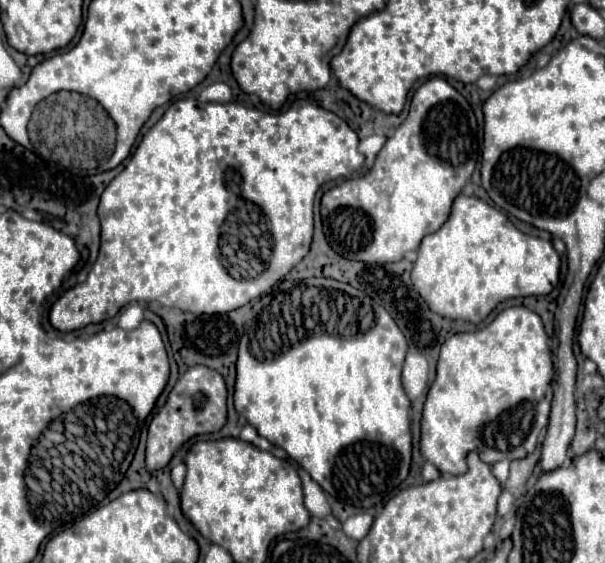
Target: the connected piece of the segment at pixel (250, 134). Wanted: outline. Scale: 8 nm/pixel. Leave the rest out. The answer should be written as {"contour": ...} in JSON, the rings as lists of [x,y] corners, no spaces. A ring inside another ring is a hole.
{"contour":[[[184,97],[175,101],[165,111],[165,115],[143,137],[143,141],[139,143],[139,147],[133,153],[127,167],[103,191],[101,203],[99,203],[103,249],[99,251],[99,257],[97,257],[87,281],[67,290],[55,301],[55,305],[51,307],[51,315],[49,315],[51,325],[59,331],[83,329],[89,323],[101,323],[105,319],[115,317],[117,311],[123,307],[123,303],[129,303],[129,301],[139,301],[139,303],[157,301],[165,307],[177,307],[177,309],[183,309],[183,311],[189,311],[195,315],[229,313],[233,309],[247,305],[251,299],[263,295],[269,287],[279,283],[309,253],[309,247],[313,241],[313,199],[315,199],[315,193],[319,191],[319,187],[323,183],[327,183],[331,179],[347,177],[349,173],[361,171],[365,157],[357,151],[357,145],[359,145],[357,133],[343,119],[339,119],[335,113],[331,113],[323,107],[317,107],[309,101],[295,101],[287,111],[283,111],[279,115],[263,113],[257,109],[247,109],[239,103],[205,103],[203,105],[193,97]],[[223,131],[227,131],[229,137],[221,139],[219,135]],[[223,145],[225,145],[223,153],[227,153],[227,157],[223,157],[219,161],[217,151]]]}

